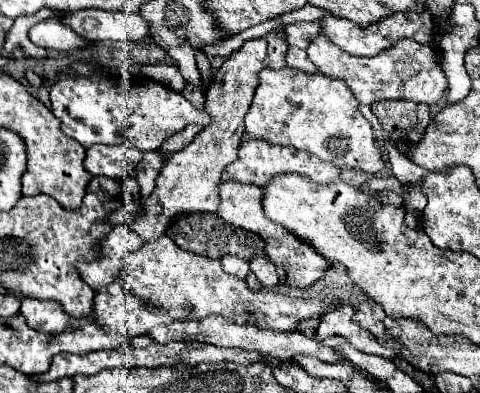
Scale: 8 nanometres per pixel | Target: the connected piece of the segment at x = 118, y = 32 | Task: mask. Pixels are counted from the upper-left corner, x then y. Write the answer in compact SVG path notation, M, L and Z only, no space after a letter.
M82 9L60 19L76 35L96 41L140 41L148 35L148 23L136 13L104 11L104 9Z

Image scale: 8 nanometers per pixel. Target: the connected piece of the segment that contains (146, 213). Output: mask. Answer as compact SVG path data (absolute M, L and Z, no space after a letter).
M280 27L280 31L270 31L270 35L264 35L256 41L246 41L238 51L226 57L222 67L214 73L214 81L206 91L204 107L210 113L212 123L206 129L202 129L188 147L174 153L164 163L156 179L156 189L144 201L140 217L130 219L132 229L142 239L150 241L160 237L176 215L186 215L196 211L208 211L208 213L218 211L220 181L222 181L220 177L224 167L236 161L236 153L244 133L244 115L254 99L258 73L264 67L272 67L276 71L280 67L286 67L286 61L284 61L286 51L288 51L288 43L284 43L284 27Z

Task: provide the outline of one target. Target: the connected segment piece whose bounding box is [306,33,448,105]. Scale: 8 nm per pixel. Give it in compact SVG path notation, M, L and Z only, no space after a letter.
M324 33L312 39L310 47L306 49L308 59L318 67L320 73L328 77L340 77L352 91L356 91L358 103L370 105L382 99L406 99L412 103L436 105L444 91L448 89L446 75L436 63L434 51L430 45L416 43L412 39L402 39L388 47L390 51L380 51L376 57L352 57L336 47Z

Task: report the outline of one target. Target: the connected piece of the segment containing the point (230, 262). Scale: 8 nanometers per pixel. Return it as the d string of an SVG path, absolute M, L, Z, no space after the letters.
M224 257L220 259L222 261L222 267L226 273L232 273L232 275L238 275L238 277L246 277L250 273L250 267L248 267L248 261L242 261L242 259L236 259L236 257Z

